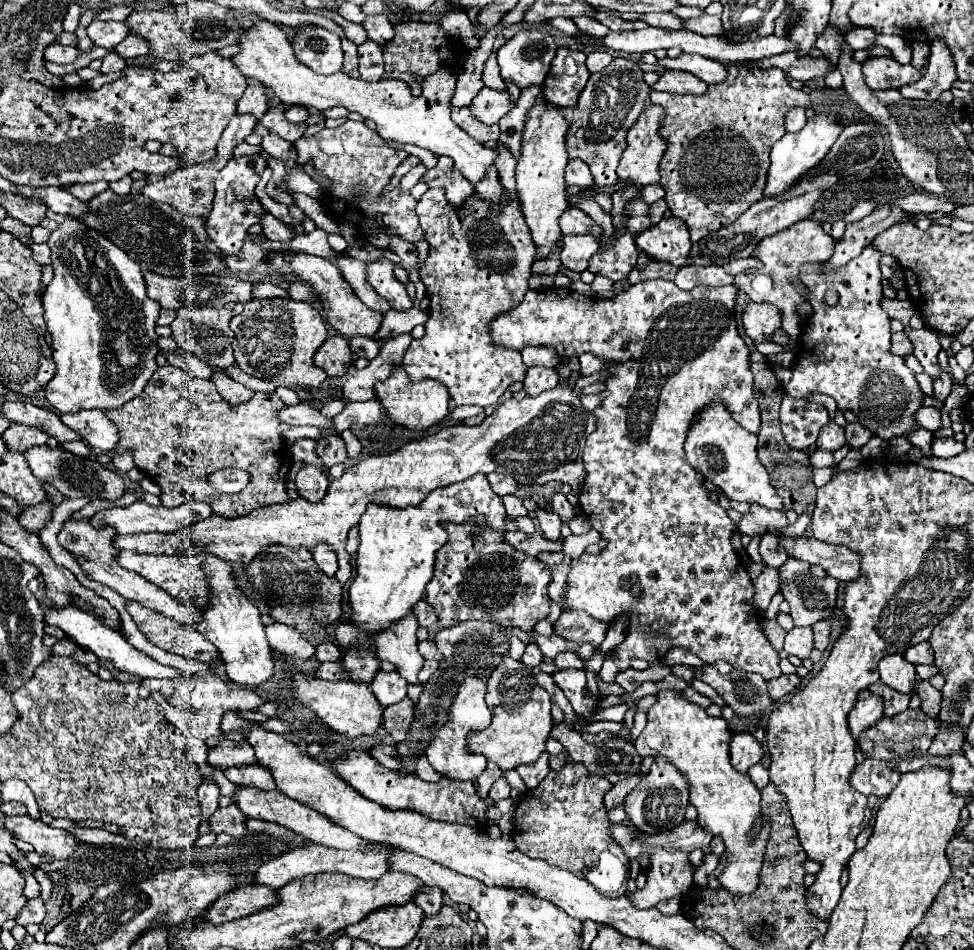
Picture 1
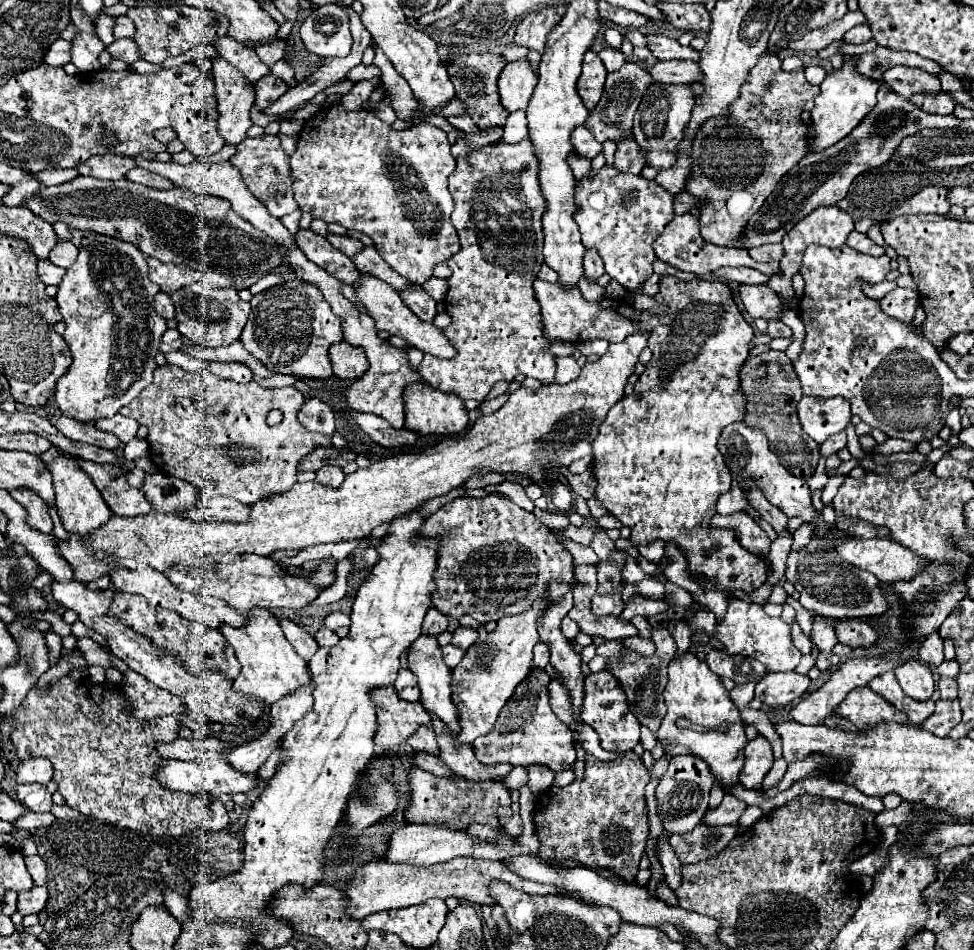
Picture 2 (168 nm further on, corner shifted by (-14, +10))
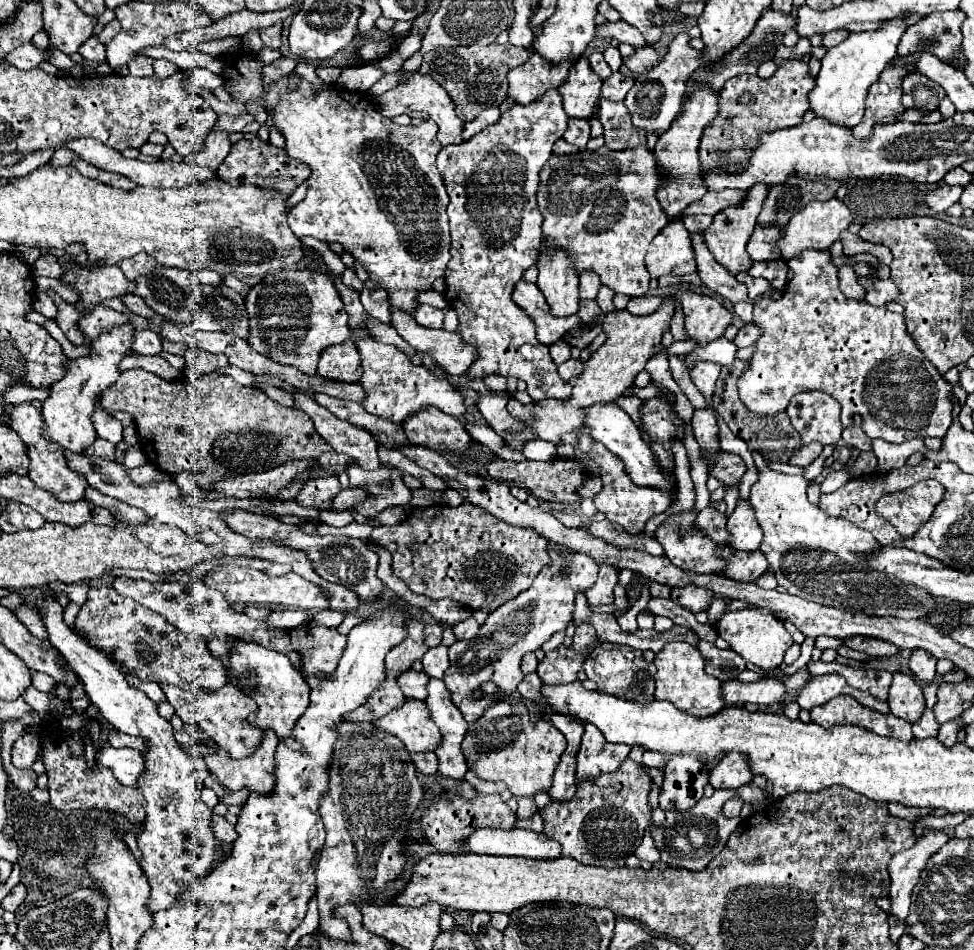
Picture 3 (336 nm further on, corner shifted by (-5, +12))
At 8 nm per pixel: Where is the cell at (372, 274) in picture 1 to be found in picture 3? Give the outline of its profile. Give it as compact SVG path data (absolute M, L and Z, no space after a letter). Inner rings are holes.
M419 304L419 306L413 310L413 318L415 318L421 326L427 326L427 328L441 328L443 310L433 308L433 306L429 306L429 304Z

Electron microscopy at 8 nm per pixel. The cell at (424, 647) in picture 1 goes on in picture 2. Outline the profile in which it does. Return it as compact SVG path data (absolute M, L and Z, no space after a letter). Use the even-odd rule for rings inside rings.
M458 626L452 634L452 644L458 646L460 650L468 650L474 642L478 640L478 632L474 628L464 628L464 626Z

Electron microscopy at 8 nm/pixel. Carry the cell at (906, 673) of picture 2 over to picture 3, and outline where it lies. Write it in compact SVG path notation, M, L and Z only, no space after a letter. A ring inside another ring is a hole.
M905 672L893 674L887 702L889 702L891 714L907 722L917 720L917 716L921 716L921 712L925 710L925 698L923 698L921 686L915 682L911 674L905 674Z

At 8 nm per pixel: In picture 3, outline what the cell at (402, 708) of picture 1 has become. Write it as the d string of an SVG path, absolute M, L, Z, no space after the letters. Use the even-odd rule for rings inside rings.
M413 752L411 754L413 764L423 774L435 774L437 772L437 756L435 752Z

